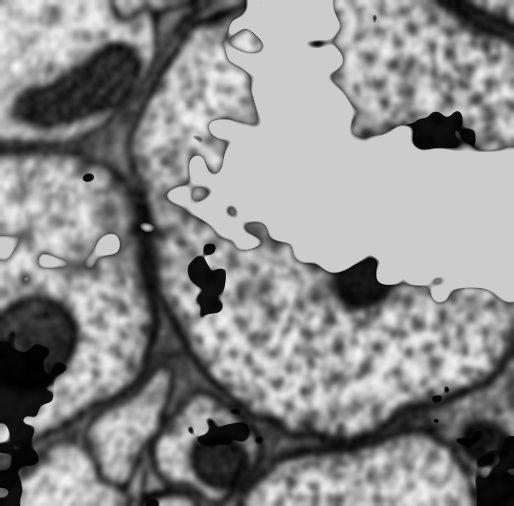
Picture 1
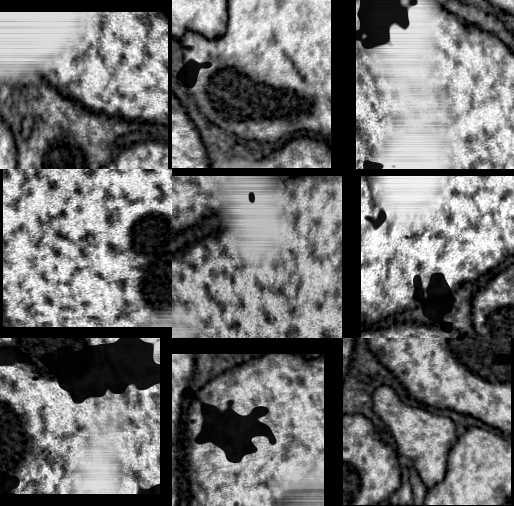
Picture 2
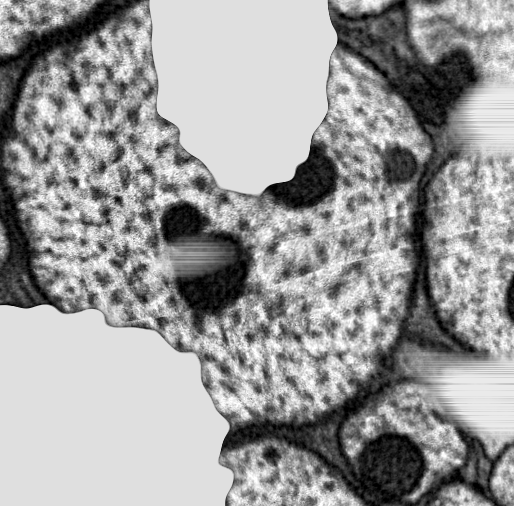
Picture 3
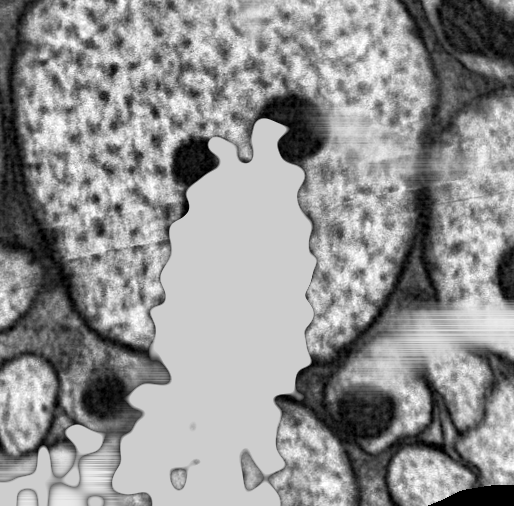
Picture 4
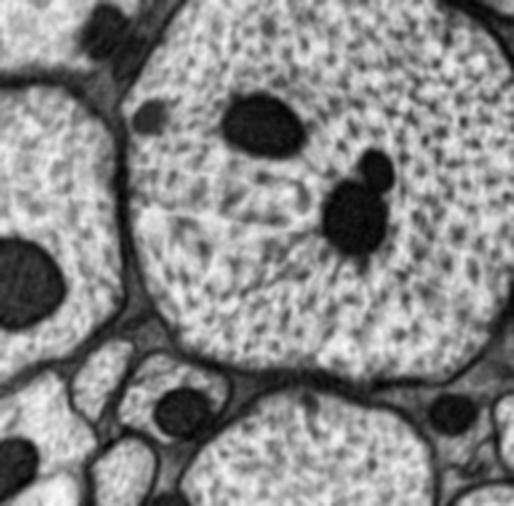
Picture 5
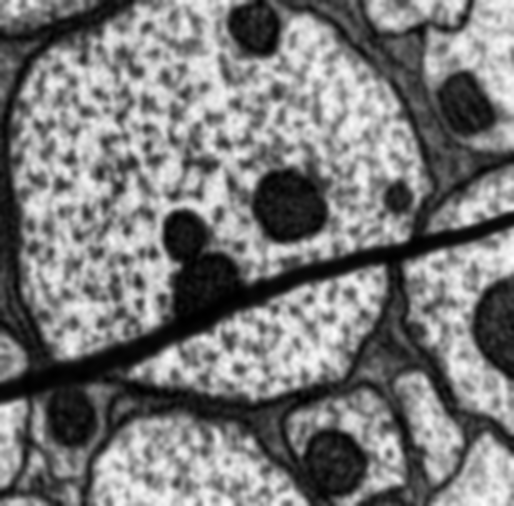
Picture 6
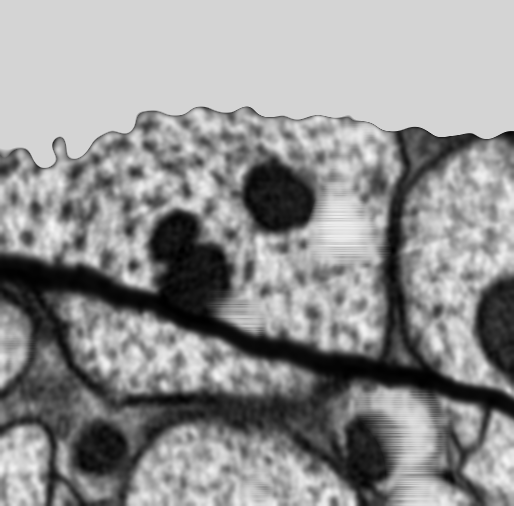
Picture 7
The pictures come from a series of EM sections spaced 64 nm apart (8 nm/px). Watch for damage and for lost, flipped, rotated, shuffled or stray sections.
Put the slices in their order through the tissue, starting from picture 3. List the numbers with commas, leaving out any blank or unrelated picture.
3, 5, 6, 7, 2, 4, 1

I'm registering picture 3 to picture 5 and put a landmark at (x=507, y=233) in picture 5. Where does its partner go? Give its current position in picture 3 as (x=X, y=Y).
(x=55, y=275)

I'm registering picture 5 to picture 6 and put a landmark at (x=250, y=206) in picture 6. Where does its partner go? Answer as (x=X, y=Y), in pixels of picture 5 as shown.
(x=308, y=136)

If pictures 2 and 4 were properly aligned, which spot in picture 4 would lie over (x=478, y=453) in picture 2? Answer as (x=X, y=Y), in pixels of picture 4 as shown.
(x=510, y=401)

